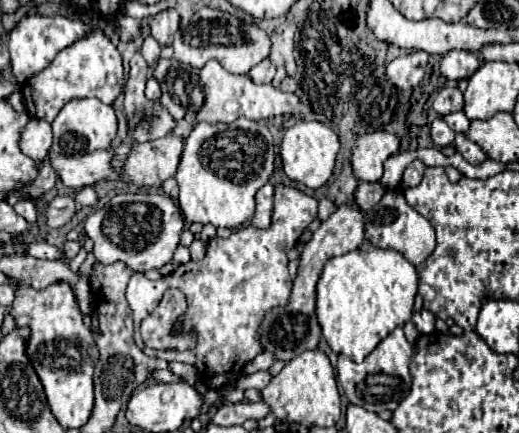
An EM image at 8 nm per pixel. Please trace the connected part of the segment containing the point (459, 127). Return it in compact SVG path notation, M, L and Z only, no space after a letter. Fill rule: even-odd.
M463 111L445 115L445 121L447 121L447 125L449 125L455 133L467 133L467 129L469 129L469 119L465 117Z

